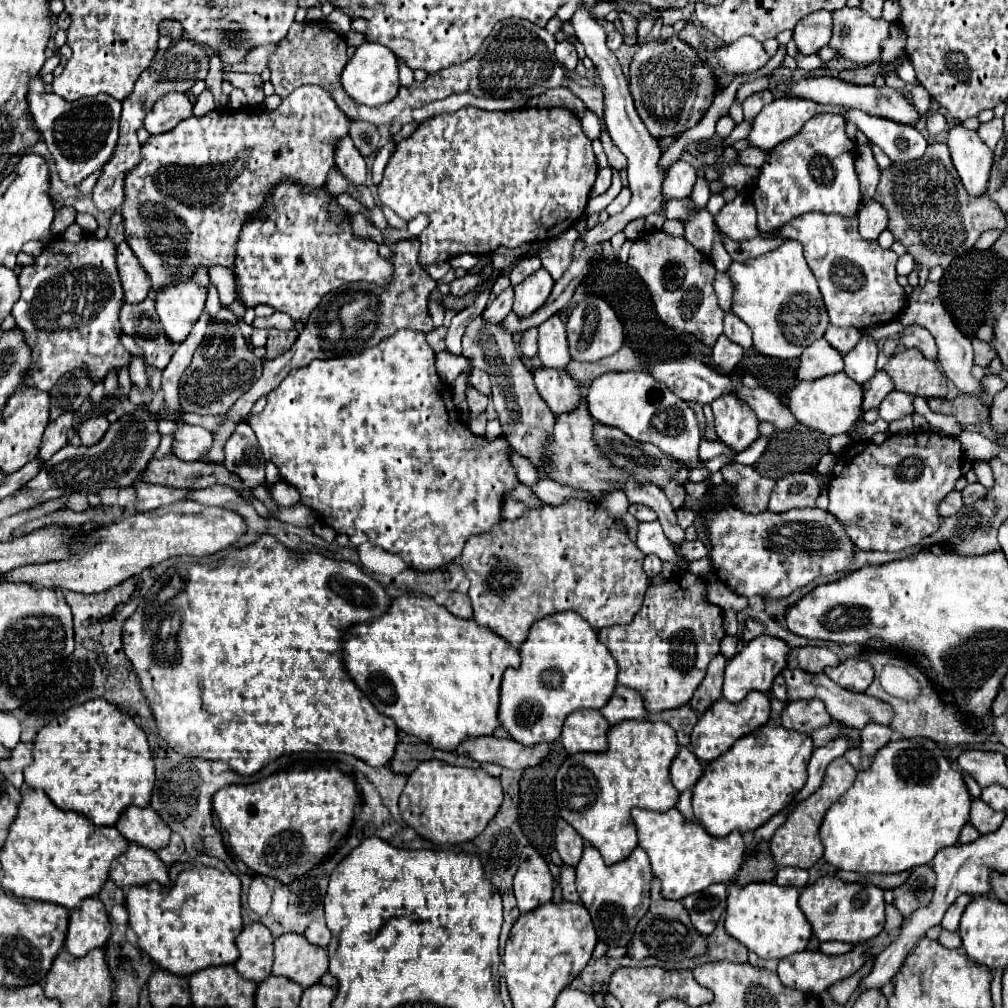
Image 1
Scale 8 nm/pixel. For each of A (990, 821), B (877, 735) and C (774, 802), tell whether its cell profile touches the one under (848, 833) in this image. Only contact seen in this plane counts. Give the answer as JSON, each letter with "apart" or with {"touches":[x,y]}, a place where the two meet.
{"A":{"touches":[969,810]},"B":{"touches":[877,752]},"C":"apart"}

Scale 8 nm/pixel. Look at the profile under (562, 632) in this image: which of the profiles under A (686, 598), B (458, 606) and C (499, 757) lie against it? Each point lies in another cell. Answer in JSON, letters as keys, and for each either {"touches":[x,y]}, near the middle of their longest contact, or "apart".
{"A":{"touches":[610,654]},"B":"apart","C":{"touches":[532,745]}}

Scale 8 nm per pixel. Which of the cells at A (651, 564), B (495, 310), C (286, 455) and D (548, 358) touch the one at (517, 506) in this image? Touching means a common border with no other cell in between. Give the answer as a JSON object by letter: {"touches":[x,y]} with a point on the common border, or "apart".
{"A":"apart","B":"apart","C":{"touches":[502,499]},"D":"apart"}

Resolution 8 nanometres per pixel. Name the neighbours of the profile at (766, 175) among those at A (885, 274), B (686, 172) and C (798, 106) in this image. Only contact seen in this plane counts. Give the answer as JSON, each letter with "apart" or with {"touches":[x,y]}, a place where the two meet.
{"A":{"touches":[807,212]},"B":"apart","C":{"touches":[795,134]}}

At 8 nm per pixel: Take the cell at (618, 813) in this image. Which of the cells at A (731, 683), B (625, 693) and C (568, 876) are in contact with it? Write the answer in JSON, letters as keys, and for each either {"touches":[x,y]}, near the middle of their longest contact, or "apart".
{"A":"apart","B":{"touches":[629,719]},"C":"apart"}

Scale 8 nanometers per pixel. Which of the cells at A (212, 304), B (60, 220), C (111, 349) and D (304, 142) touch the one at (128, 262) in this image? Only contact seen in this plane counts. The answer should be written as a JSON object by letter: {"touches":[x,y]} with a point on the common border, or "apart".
{"A":"apart","B":"apart","C":{"touches":[119,274]},"D":{"touches":[140,264]}}

